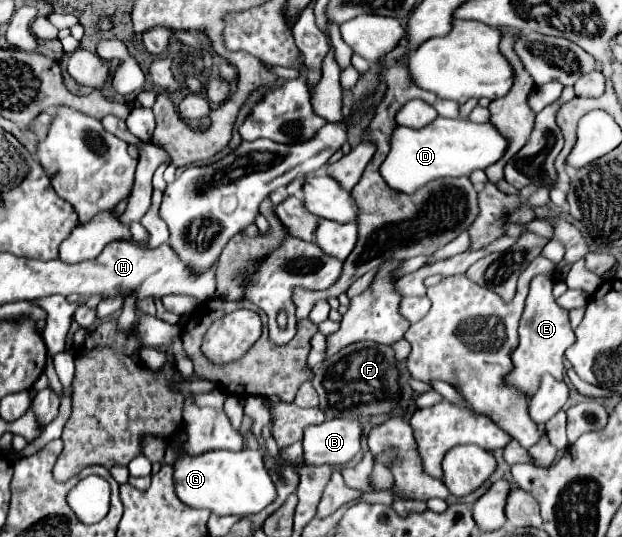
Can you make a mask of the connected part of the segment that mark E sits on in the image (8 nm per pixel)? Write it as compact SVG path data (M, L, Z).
M547 275L533 277L529 295L525 299L525 309L519 321L519 345L511 355L513 371L511 375L505 375L505 383L523 391L525 399L531 399L545 373L553 375L557 381L563 381L565 379L563 359L565 359L565 351L573 345L573 341L575 341L575 333L569 325L567 311L555 303L549 277Z

